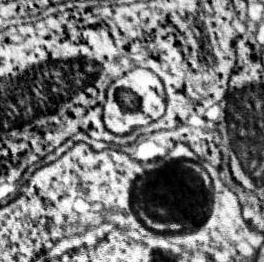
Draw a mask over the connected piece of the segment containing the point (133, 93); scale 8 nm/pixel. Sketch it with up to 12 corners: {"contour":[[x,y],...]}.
{"contour":[[133,69],[107,89],[105,127],[125,135],[165,113],[161,79]]}

